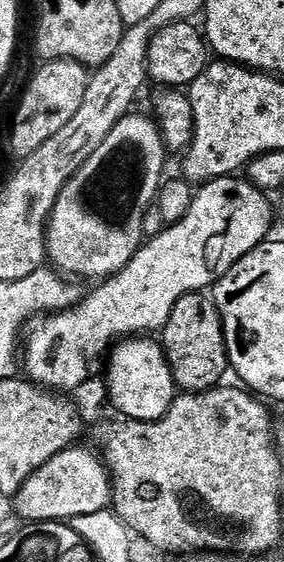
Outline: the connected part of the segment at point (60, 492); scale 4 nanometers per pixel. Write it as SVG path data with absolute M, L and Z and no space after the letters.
M74 446L55 454L27 482L17 489L16 515L25 522L70 522L80 515L94 514L110 507L113 482L109 469L96 451Z

